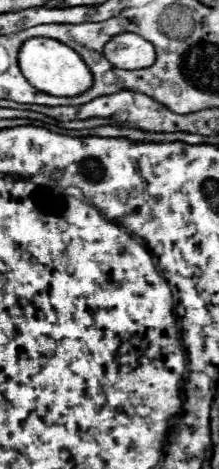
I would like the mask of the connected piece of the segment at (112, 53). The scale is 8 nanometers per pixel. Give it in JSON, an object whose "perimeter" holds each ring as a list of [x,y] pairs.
{"perimeter":[[[122,32],[118,36],[112,36],[106,42],[104,56],[112,62],[112,66],[124,68],[124,70],[146,68],[146,66],[152,66],[156,60],[154,46],[142,36],[132,32]]]}

